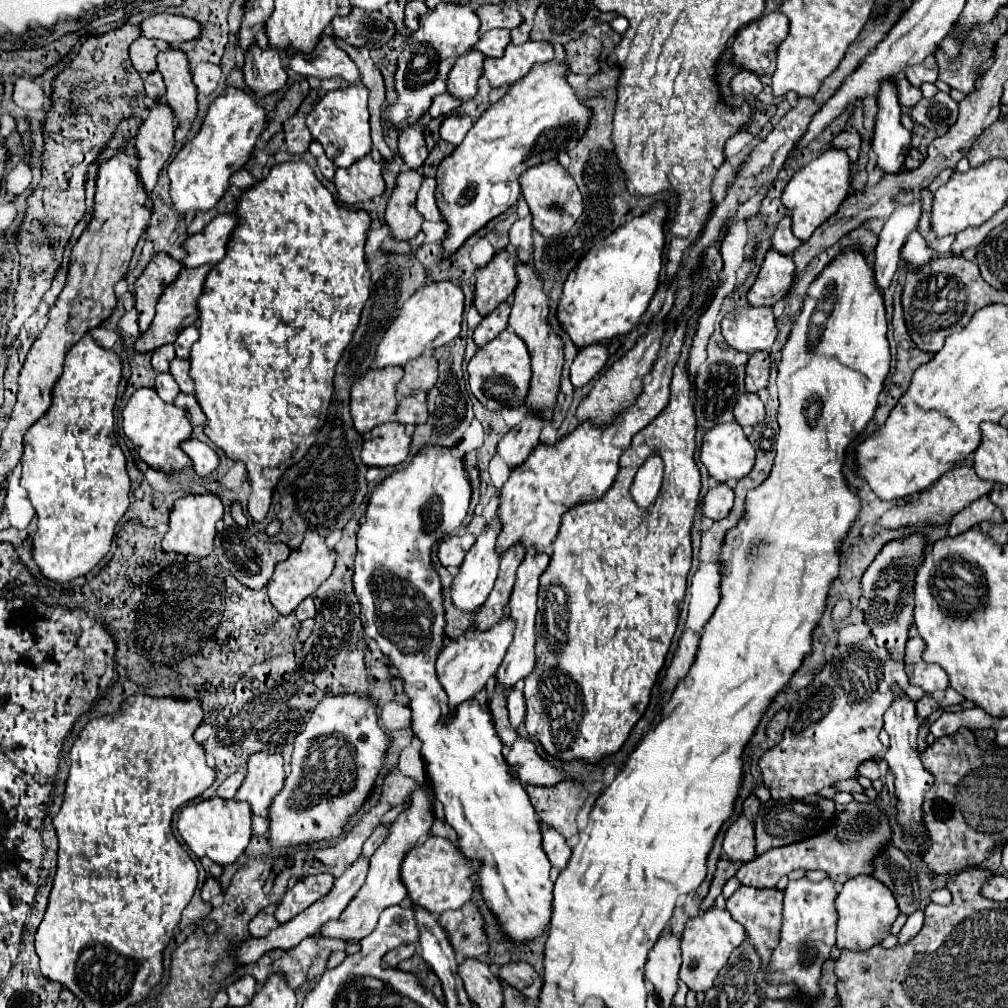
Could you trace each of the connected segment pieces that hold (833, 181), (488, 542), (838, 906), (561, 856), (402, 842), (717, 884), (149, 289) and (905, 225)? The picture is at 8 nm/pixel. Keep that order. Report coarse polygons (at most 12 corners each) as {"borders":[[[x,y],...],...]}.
{"borders":[[[823,148],[781,200],[803,242],[851,194],[851,162]],[[495,514],[467,552],[451,600],[479,610],[497,580],[501,532]],[[867,874],[835,900],[837,948],[865,952],[889,936],[895,896]],[[543,828],[543,850],[563,870],[571,858],[567,840],[553,828]],[[411,794],[371,856],[365,886],[319,938],[361,940],[407,890],[401,860],[429,836],[433,794]],[[719,860],[709,894],[701,910],[713,908],[715,898],[721,894],[731,876],[735,876],[741,862]],[[157,254],[135,282],[139,330],[155,316],[161,292],[179,276],[181,264]],[[907,204],[885,222],[875,248],[875,282],[887,290],[901,244],[917,226],[921,204]]]}

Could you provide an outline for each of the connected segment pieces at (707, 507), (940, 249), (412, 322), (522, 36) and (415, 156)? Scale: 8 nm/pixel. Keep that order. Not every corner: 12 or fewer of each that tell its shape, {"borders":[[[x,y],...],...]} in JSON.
{"borders":[[[729,484],[709,488],[703,498],[703,512],[721,520],[733,508]],[[931,236],[929,246],[937,254],[951,254],[955,236]],[[429,282],[377,346],[375,366],[403,366],[461,332],[465,296]],[[531,22],[511,30],[511,42],[523,44],[529,40]],[[427,118],[403,128],[399,152],[409,168],[421,168],[429,156]]]}

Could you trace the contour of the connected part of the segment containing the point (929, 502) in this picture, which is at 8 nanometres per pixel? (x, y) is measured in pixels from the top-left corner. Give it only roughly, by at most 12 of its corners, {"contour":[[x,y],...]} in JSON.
{"contour":[[959,466],[915,498],[891,508],[881,528],[943,524],[995,482]]}

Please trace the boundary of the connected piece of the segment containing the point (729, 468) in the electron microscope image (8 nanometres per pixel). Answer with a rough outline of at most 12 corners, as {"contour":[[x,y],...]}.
{"contour":[[737,422],[705,434],[699,458],[717,482],[751,472],[755,448]]}

